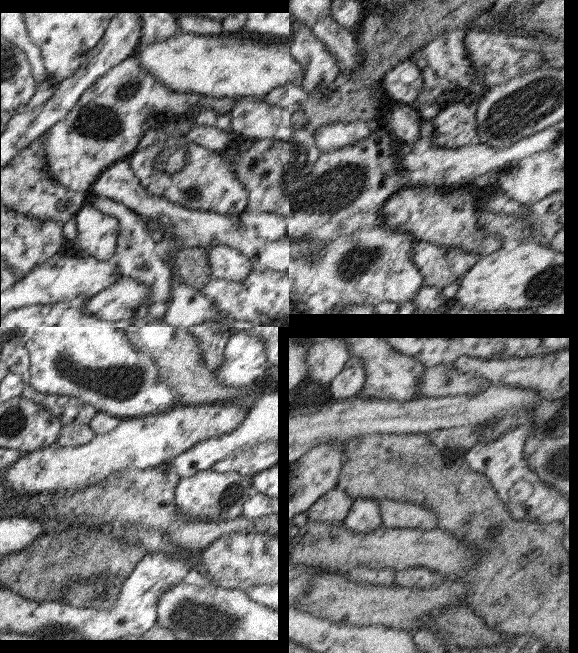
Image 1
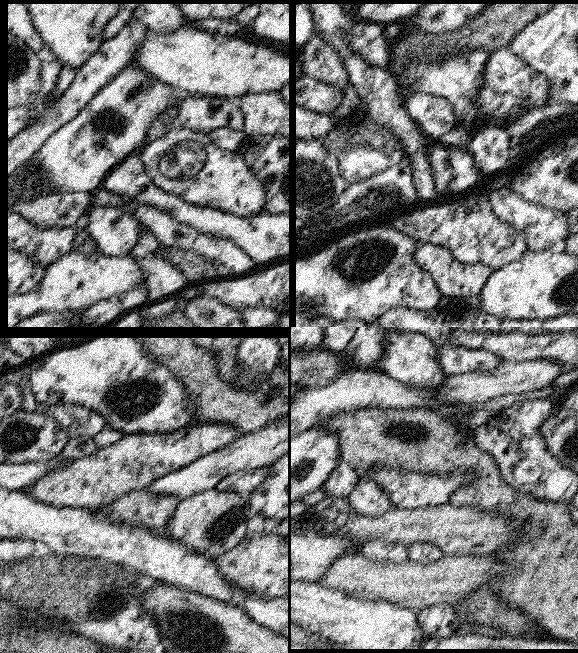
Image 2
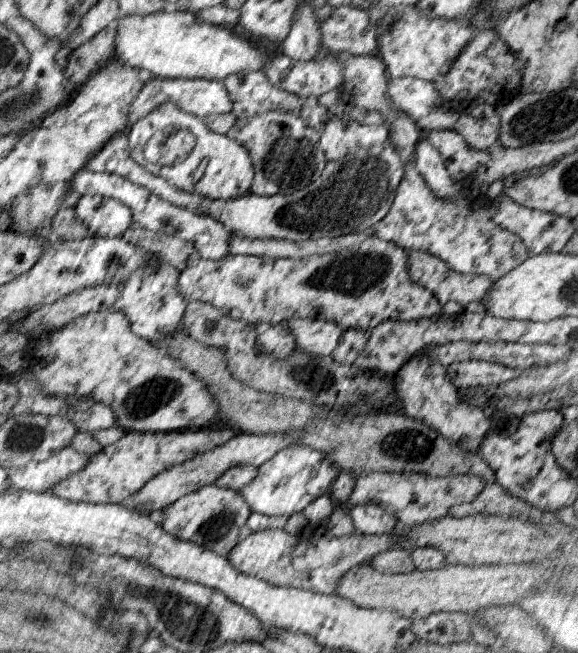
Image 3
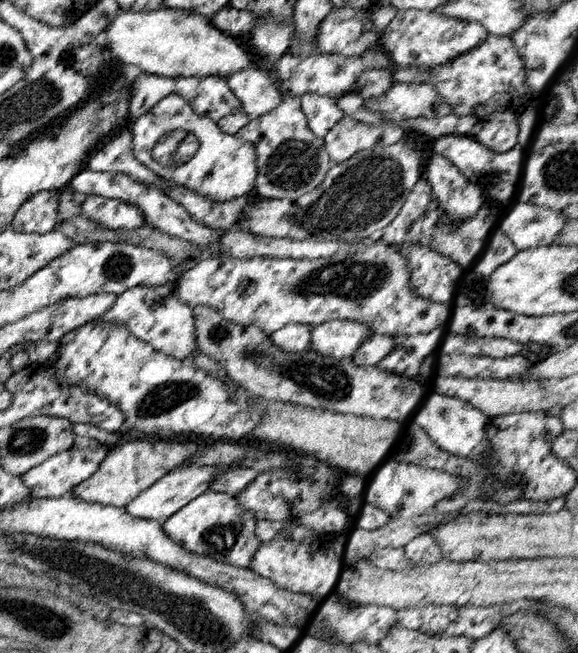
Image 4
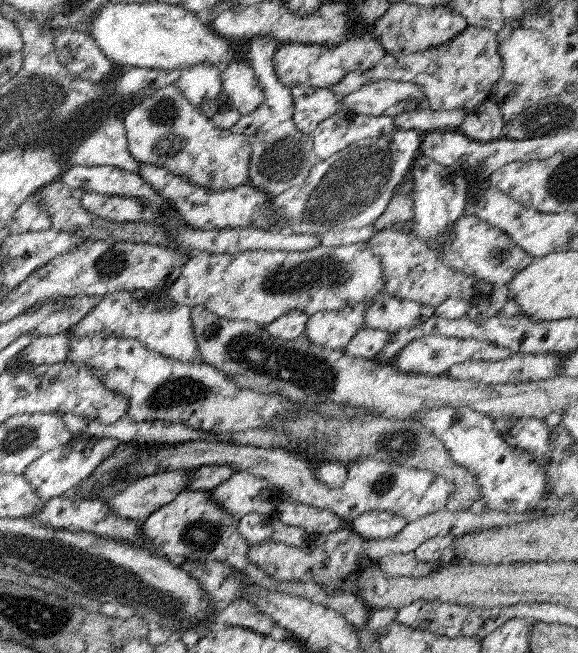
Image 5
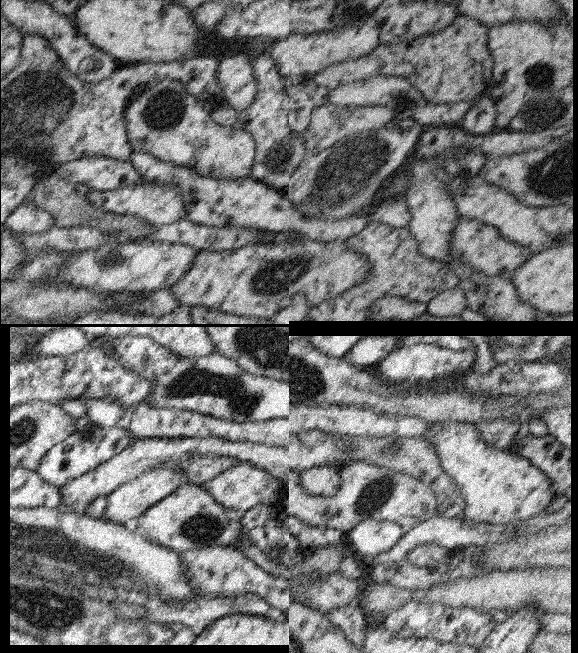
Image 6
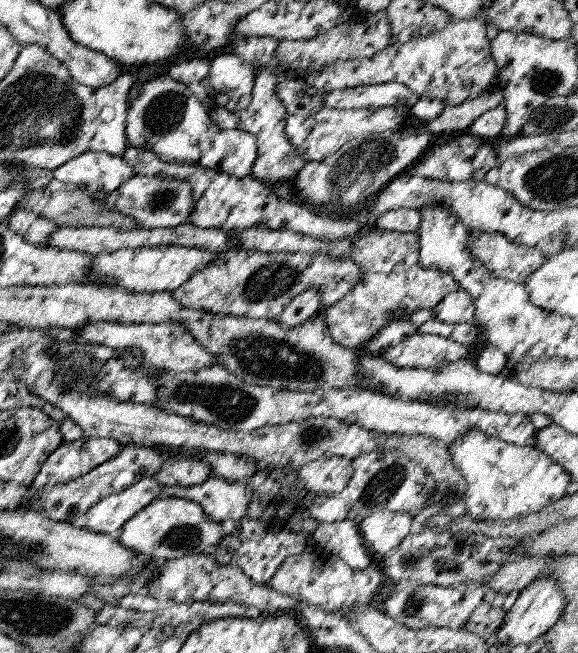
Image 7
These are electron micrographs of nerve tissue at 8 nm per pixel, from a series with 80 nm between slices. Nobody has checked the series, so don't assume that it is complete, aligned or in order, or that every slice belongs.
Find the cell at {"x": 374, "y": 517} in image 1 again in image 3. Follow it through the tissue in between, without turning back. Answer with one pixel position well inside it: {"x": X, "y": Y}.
{"x": 365, "y": 519}

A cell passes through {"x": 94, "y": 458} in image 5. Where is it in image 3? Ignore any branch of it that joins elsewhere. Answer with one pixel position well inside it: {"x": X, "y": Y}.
{"x": 41, "y": 476}

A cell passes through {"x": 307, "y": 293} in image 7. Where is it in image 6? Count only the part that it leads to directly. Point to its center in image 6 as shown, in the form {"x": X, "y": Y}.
{"x": 292, "y": 312}

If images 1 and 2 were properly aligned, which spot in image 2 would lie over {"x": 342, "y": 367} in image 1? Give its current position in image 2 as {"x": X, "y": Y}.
{"x": 347, "y": 339}

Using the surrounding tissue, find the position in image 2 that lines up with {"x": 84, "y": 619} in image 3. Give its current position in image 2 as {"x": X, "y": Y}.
{"x": 79, "y": 622}

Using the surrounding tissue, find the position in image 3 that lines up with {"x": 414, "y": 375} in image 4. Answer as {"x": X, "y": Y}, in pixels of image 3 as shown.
{"x": 399, "y": 368}

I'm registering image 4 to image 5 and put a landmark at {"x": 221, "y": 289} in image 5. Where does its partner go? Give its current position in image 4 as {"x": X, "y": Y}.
{"x": 228, "y": 292}

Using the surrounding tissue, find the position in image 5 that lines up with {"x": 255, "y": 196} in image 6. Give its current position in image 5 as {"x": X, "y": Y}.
{"x": 255, "y": 199}

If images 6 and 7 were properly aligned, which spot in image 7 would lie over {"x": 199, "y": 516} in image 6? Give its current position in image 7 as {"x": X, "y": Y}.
{"x": 190, "y": 525}

